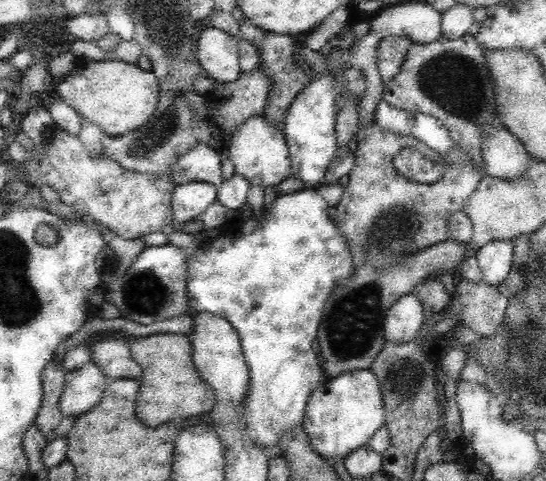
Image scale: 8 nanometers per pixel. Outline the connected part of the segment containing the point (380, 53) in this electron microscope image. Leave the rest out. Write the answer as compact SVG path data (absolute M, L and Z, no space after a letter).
M388 36L377 45L377 69L384 83L389 83L405 61L409 48L413 43L407 37Z

